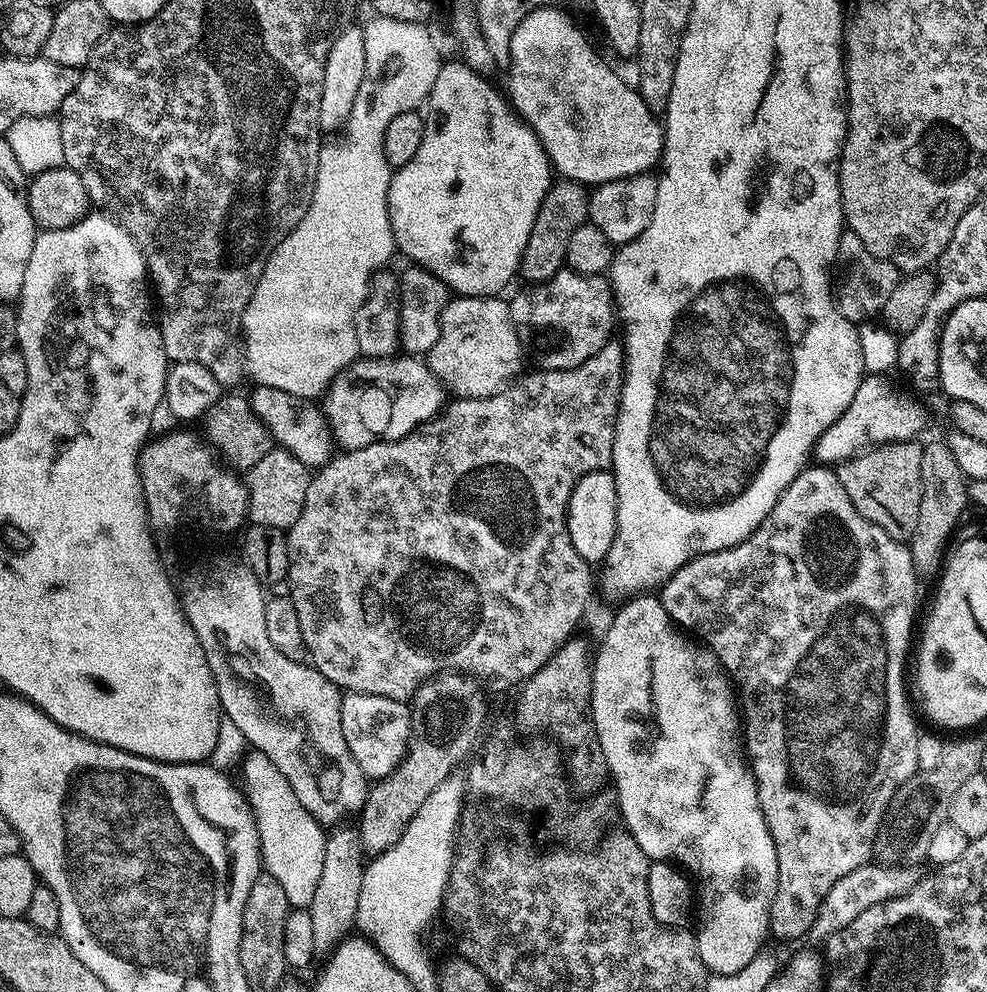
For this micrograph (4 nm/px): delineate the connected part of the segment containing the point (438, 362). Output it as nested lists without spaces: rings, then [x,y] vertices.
[[[500,296],[449,299],[438,342],[426,354],[428,369],[449,393],[456,392],[452,394],[465,400],[493,396],[509,387],[525,371],[524,360],[526,353],[512,321],[512,308]]]

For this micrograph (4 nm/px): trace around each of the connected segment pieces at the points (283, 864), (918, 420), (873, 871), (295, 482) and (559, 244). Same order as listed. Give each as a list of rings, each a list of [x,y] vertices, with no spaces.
[[[255,750],[249,751],[242,761],[242,771],[244,770],[244,784],[242,783],[242,792],[246,797],[246,803],[252,810],[252,817],[256,819],[256,829],[260,839],[260,858],[262,868],[267,875],[278,878],[278,882],[285,892],[289,905],[296,910],[311,909],[314,902],[314,890],[318,890],[318,878],[322,878],[322,858],[326,858],[326,832],[325,829],[298,802],[298,794],[290,786],[290,782],[266,758],[266,754]]]
[[[870,374],[861,379],[850,406],[819,436],[812,451],[817,463],[836,466],[866,451],[919,437],[928,422],[926,408],[917,395],[906,392],[890,379],[884,374]]]
[[[874,862],[863,864],[858,870],[850,870],[850,874],[846,874],[846,878],[838,878],[838,882],[830,886],[826,898],[822,898],[816,911],[814,926],[810,926],[808,931],[807,943],[823,945],[831,936],[838,934],[838,930],[846,930],[846,926],[850,926],[850,922],[858,918],[858,914],[870,910],[870,906],[878,906],[882,902],[901,896],[912,887],[912,874],[907,869],[883,868]]]
[[[274,446],[253,468],[247,469],[248,520],[262,526],[274,526],[285,530],[292,528],[302,514],[302,502],[306,502],[306,490],[313,473],[305,464],[298,462],[294,454],[282,447]]]
[[[560,180],[548,189],[546,198],[542,198],[542,206],[534,218],[534,226],[530,230],[530,238],[526,242],[526,250],[522,250],[519,279],[529,280],[529,285],[544,284],[556,272],[565,267],[566,246],[570,242],[574,230],[588,220],[589,193],[585,185],[575,181]]]

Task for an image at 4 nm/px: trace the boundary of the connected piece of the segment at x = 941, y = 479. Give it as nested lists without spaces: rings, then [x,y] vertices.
[[[947,443],[923,445],[924,453],[922,454],[922,502],[918,506],[918,526],[914,530],[910,541],[912,550],[912,561],[917,577],[921,581],[935,581],[941,575],[942,569],[946,563],[946,553],[949,551],[950,543],[948,539],[952,536],[952,531],[956,528],[956,523],[960,520],[960,515],[964,512],[964,507],[969,507],[968,487],[966,477],[948,449]]]

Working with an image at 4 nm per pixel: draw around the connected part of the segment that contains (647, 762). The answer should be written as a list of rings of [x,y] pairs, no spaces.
[[[636,594],[629,604],[624,604],[611,617],[608,628],[602,633],[604,640],[594,652],[592,684],[592,720],[596,728],[597,740],[602,754],[608,763],[611,779],[614,781],[616,797],[623,823],[629,834],[636,839],[636,844],[648,856],[649,861],[667,860],[675,862],[681,869],[687,870],[698,885],[698,920],[700,932],[695,933],[698,954],[709,973],[730,975],[742,970],[755,955],[765,947],[764,939],[769,939],[768,911],[776,897],[778,886],[778,854],[772,841],[766,818],[760,809],[760,799],[756,789],[756,777],[752,775],[749,761],[746,759],[746,748],[742,743],[742,716],[738,711],[738,696],[734,685],[720,659],[703,643],[695,639],[687,640],[685,633],[672,623],[668,611],[656,594]]]

